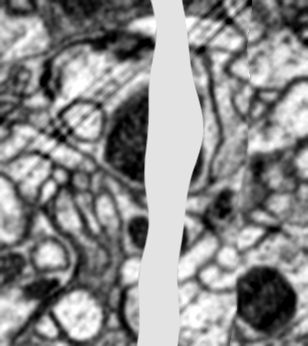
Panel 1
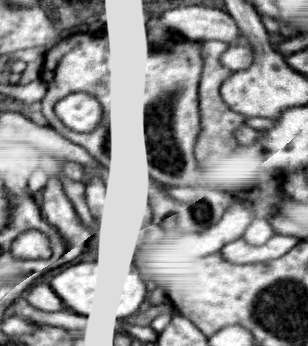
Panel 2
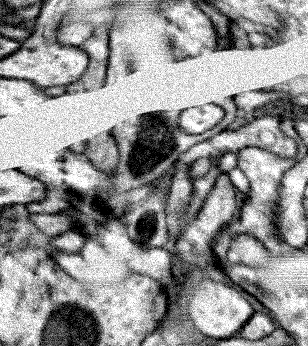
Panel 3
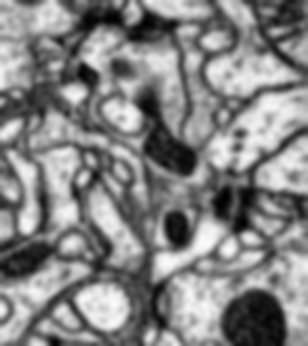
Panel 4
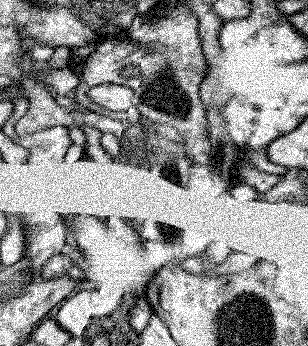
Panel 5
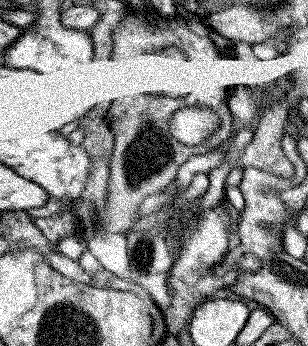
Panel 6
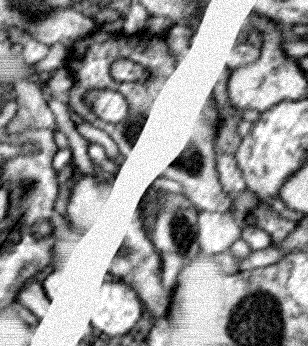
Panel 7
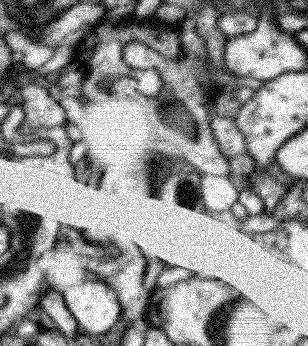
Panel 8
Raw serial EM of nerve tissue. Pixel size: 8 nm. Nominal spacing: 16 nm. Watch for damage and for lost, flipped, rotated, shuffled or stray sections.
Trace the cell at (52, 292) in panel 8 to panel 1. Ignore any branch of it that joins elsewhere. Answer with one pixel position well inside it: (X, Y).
(46, 326)

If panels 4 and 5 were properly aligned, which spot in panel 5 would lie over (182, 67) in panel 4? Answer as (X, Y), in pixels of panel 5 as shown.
(199, 31)

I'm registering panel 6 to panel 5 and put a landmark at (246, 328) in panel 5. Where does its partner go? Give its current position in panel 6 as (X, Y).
(64, 339)

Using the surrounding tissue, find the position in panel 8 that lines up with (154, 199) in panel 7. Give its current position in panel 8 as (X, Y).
(159, 162)

